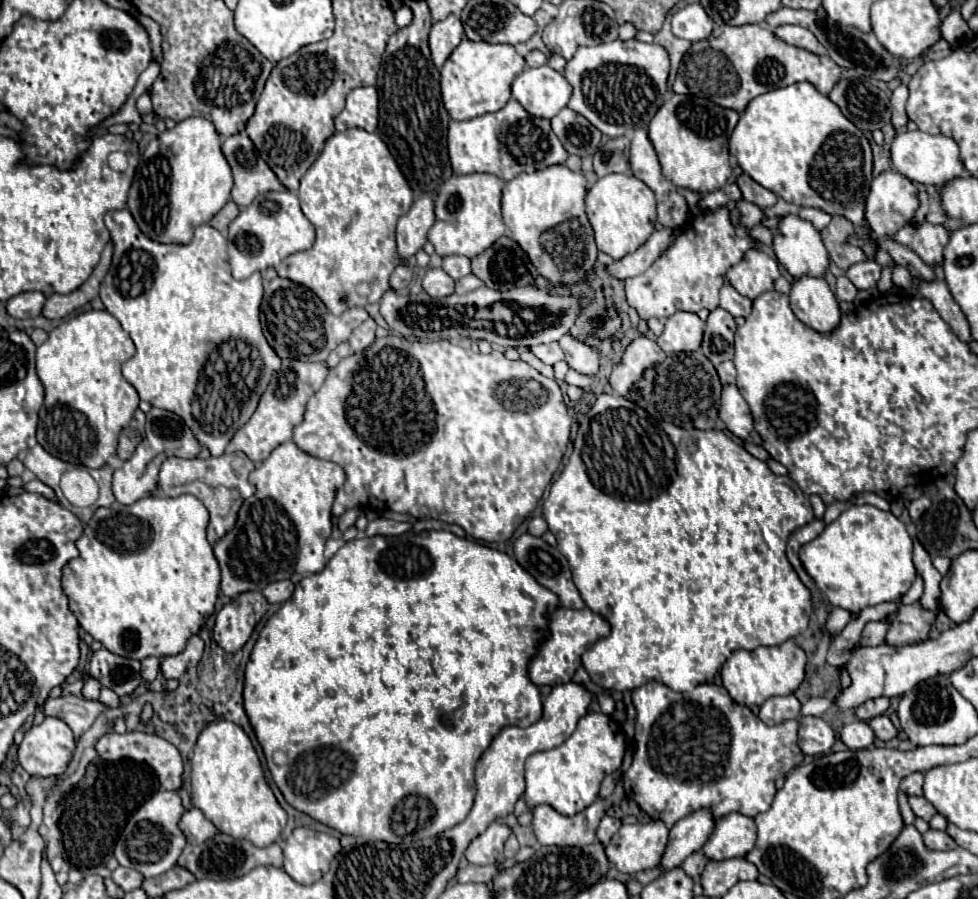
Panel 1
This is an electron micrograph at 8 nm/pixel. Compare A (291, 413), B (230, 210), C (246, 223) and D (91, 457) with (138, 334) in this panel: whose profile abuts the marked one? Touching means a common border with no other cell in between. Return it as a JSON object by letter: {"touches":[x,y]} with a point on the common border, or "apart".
{"A":{"touches":[256,407]},"B":{"touches":[217,229]},"C":{"touches":[230,267]},"D":{"touches":[130,357]}}

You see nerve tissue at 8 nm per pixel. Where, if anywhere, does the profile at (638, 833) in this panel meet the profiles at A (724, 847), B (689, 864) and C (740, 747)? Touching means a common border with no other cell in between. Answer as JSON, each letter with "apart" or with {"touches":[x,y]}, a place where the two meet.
{"A":"apart","B":"apart","C":{"touches":[661,821]}}

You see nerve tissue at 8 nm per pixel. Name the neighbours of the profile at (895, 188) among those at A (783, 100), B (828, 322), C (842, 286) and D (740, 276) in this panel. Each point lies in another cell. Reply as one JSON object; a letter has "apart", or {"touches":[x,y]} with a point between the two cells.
{"A":{"touches":[867,220]},"B":"apart","C":"apart","D":"apart"}

